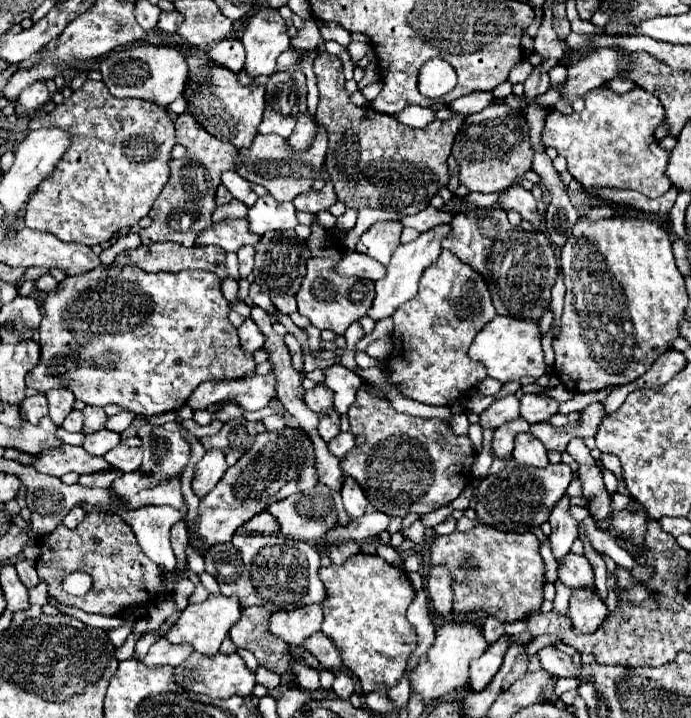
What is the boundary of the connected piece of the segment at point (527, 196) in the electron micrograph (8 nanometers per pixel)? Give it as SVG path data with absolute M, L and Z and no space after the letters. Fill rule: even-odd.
M512 185L512 187L504 189L498 197L498 203L504 211L510 211L510 209L518 211L522 215L522 219L530 221L536 229L540 229L540 215L536 211L536 199L522 185Z

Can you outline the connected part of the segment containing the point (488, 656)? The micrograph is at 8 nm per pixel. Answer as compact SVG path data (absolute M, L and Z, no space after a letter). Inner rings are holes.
M504 635L500 641L490 645L480 659L472 661L472 665L470 665L470 689L482 691L494 679L494 675L502 667L502 659L504 659L506 649L508 649L508 635Z

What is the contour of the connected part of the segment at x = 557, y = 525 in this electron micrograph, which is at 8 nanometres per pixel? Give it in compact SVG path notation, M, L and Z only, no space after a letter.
M562 497L560 503L556 503L556 507L552 509L548 519L552 525L548 541L556 563L560 563L560 559L564 559L564 555L570 553L572 541L578 537L578 521L568 515L568 507L570 507L568 497Z

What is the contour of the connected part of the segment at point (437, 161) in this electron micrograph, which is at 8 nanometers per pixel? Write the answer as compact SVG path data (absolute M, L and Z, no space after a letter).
M322 51L314 61L314 73L318 79L318 91L320 101L316 109L316 121L322 125L328 133L328 153L326 153L326 171L330 175L330 181L334 185L334 191L338 195L338 201L342 201L346 207L352 209L382 209L388 213L402 215L416 215L418 211L430 207L432 197L448 185L448 167L446 159L452 149L454 135L458 127L464 121L464 115L454 115L448 121L432 121L430 125L416 129L400 123L392 115L378 113L370 107L358 107L350 101L350 93L344 89L344 67L342 61L326 51Z

